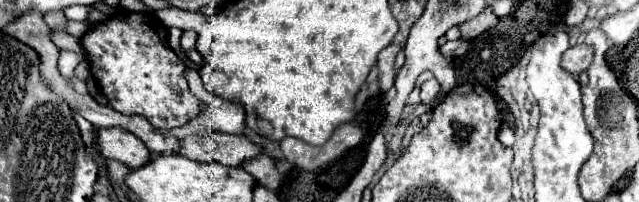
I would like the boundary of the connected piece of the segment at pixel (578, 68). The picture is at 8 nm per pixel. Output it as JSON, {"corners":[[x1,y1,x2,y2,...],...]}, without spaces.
{"corners":[[584,43,570,47,562,55,562,67,566,71,570,71,572,75,580,75,580,73,588,71,592,61,594,61,594,55,590,55,590,45,584,45]]}

